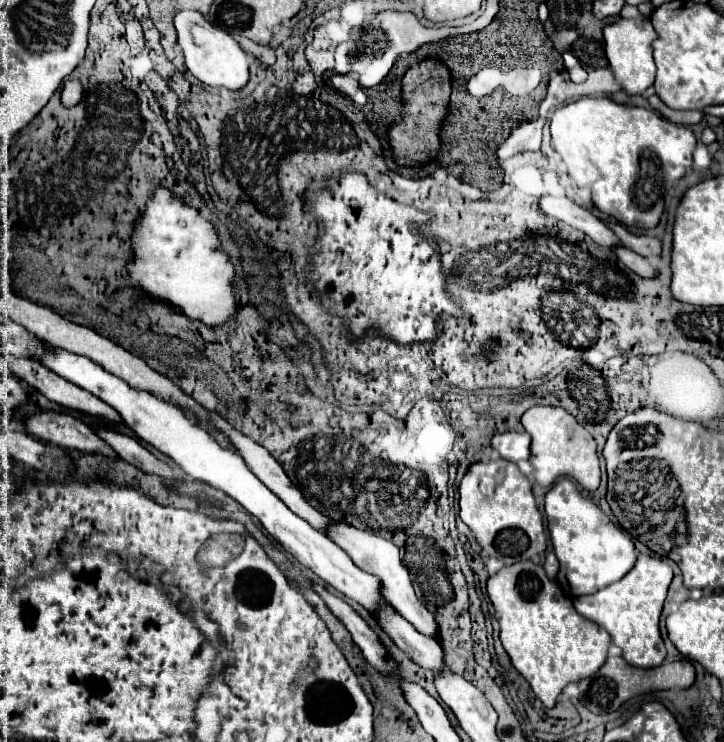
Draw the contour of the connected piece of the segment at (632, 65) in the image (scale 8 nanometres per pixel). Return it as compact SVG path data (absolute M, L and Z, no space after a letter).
M617 20L615 24L605 26L605 56L609 62L611 72L615 72L615 82L629 94L637 96L643 94L655 80L655 64L653 64L653 48L651 42L655 40L655 30L651 22L645 20Z

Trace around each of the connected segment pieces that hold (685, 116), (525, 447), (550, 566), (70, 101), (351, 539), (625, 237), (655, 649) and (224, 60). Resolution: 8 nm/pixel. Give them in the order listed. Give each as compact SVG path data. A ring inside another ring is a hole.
M651 96L649 98L649 104L661 112L667 120L675 122L675 124L683 124L683 126L691 126L691 124L699 124L703 120L703 112L697 112L697 110L673 110L669 108L667 104L663 104L659 100L659 96Z
M505 432L505 434L495 434L491 440L491 446L501 454L501 458L519 462L529 458L529 444L531 438L527 432Z
M554 552L547 553L544 563L544 569L549 578L556 579L556 575L558 574L559 571L559 562Z
M67 80L65 86L63 86L63 92L61 92L61 104L71 108L79 102L79 98L83 96L81 92L81 84L77 80Z
M333 520L325 534L337 544L341 546L349 558L355 562L355 566L359 566L363 572L369 572L373 576L377 576L381 580L381 594L385 596L385 600L405 618L409 620L421 634L425 636L431 636L431 638L437 638L437 632L439 632L439 626L435 622L435 618L431 616L431 612L423 606L423 602L415 596L415 590L413 590L413 584L411 584L411 578L409 578L409 572L407 568L403 566L401 562L401 554L399 554L399 548L391 542L391 540L385 540L377 534L371 534L367 530L361 530L361 528L355 528L355 526L349 526L345 522L337 522Z
M609 224L609 228L615 232L615 236L621 240L621 244L645 258L659 258L661 256L661 240L659 238L653 238L653 236L637 236L637 234L631 234L629 230L625 230L623 226L619 224Z
M639 554L631 572L595 594L575 598L575 608L581 616L587 616L587 620L599 624L611 634L613 642L623 648L623 658L631 666L655 668L665 660L665 644L659 632L659 616L671 578L673 570L669 564L647 554Z
M183 10L175 16L175 28L179 36L179 46L185 54L185 64L189 72L207 86L241 90L249 82L249 60L241 46L223 30L209 24L203 14L195 10Z

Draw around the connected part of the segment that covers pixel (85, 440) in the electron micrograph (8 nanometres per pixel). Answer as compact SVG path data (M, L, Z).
M59 412L35 414L27 420L27 430L29 434L55 446L117 458L117 454L111 450L111 446L107 446L107 442L103 442L85 422L69 414Z

